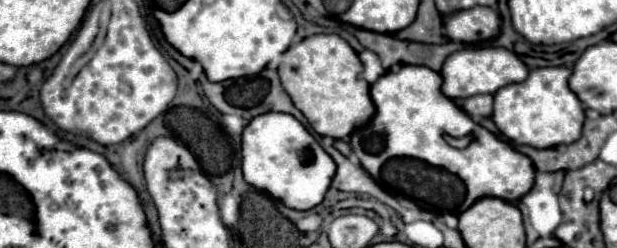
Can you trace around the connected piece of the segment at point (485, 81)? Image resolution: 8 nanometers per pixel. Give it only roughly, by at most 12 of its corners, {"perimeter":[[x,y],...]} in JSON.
{"perimeter":[[463,48],[441,68],[451,100],[495,94],[529,70],[507,48]]}

